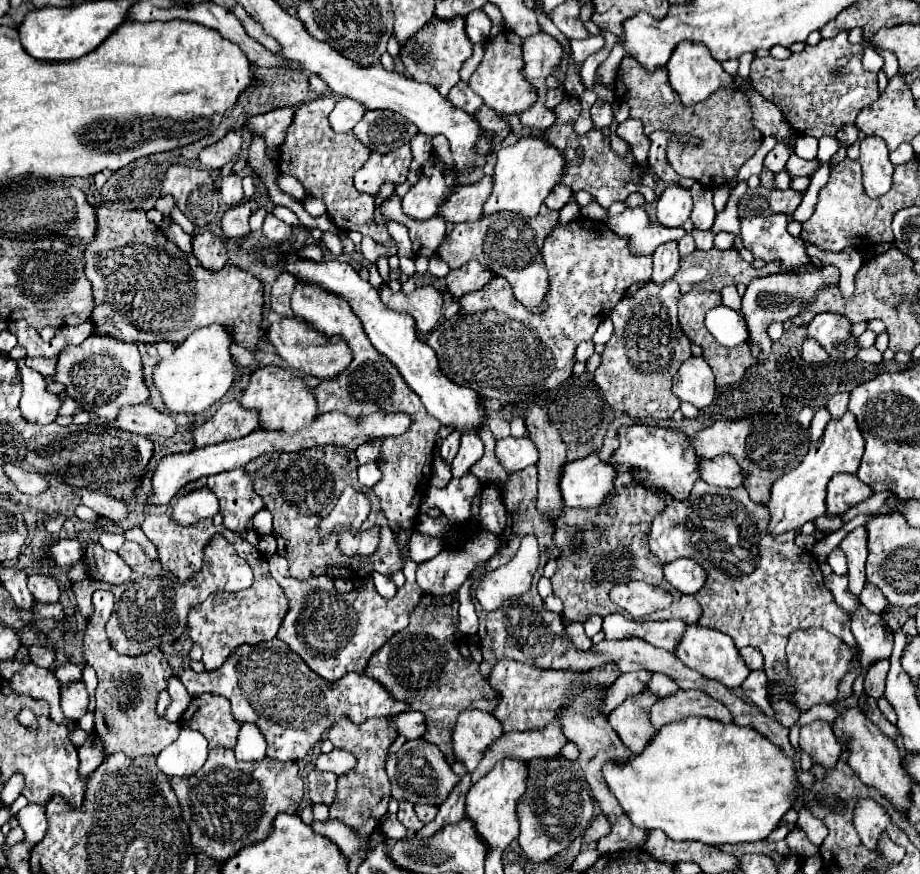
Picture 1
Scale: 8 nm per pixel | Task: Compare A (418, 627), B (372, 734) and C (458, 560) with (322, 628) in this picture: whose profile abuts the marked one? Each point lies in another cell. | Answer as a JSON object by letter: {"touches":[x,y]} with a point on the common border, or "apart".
{"A":{"touches":[392,636]},"B":"apart","C":{"touches":[416,582]}}

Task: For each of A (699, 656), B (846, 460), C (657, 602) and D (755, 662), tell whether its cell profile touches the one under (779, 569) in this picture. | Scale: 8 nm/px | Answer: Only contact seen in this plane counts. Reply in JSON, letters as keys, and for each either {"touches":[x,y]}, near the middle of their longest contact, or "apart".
{"A":{"touches":[721,632]},"B":{"touches":[768,522]},"C":"apart","D":{"touches":[759,650]}}

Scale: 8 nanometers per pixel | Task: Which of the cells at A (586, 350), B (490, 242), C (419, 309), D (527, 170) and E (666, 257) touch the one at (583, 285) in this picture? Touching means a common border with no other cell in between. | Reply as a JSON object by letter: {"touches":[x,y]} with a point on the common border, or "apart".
{"A":{"touches":[576,346]},"B":{"touches":[547,278]},"C":{"touches":[434,328]},"D":"apart","E":{"touches":[652,269]}}

